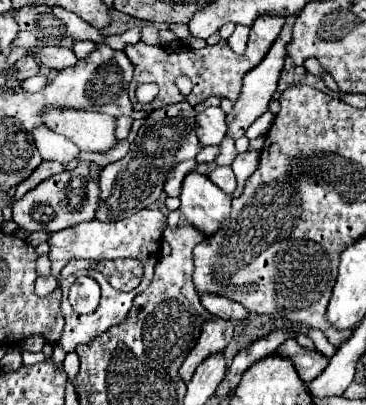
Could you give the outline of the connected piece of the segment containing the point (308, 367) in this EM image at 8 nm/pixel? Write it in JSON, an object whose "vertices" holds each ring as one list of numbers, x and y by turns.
{"vertices":[[295,338,285,340,279,346,277,354,283,356,283,358,289,358,295,364,295,368,297,368,303,382,315,380,315,376,319,376,323,372,323,368,327,368,327,364,329,364,329,358,325,358,317,350,307,350,303,346,299,346,295,342]]}

